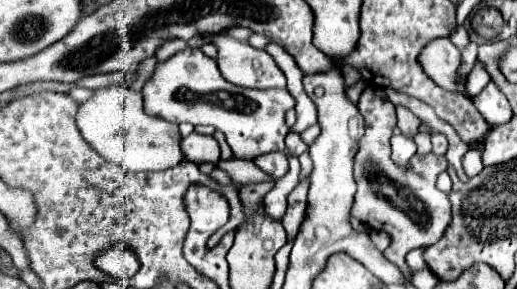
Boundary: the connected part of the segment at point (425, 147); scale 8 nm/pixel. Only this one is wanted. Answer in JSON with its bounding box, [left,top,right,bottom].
[413,133,431,153]

